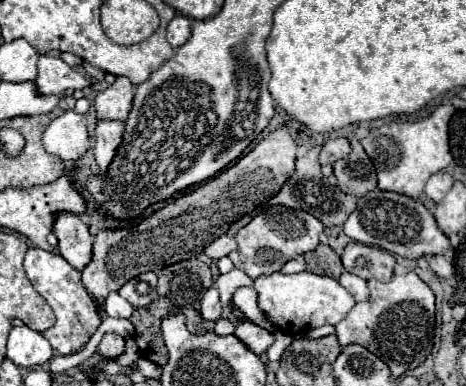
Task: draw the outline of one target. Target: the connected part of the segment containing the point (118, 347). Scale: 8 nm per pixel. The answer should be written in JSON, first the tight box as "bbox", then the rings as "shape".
{"bbox":[98,334,124,360],"shape":[[[106,334],[98,344],[98,354],[108,360],[116,360],[124,354],[124,338],[118,334]]]}

